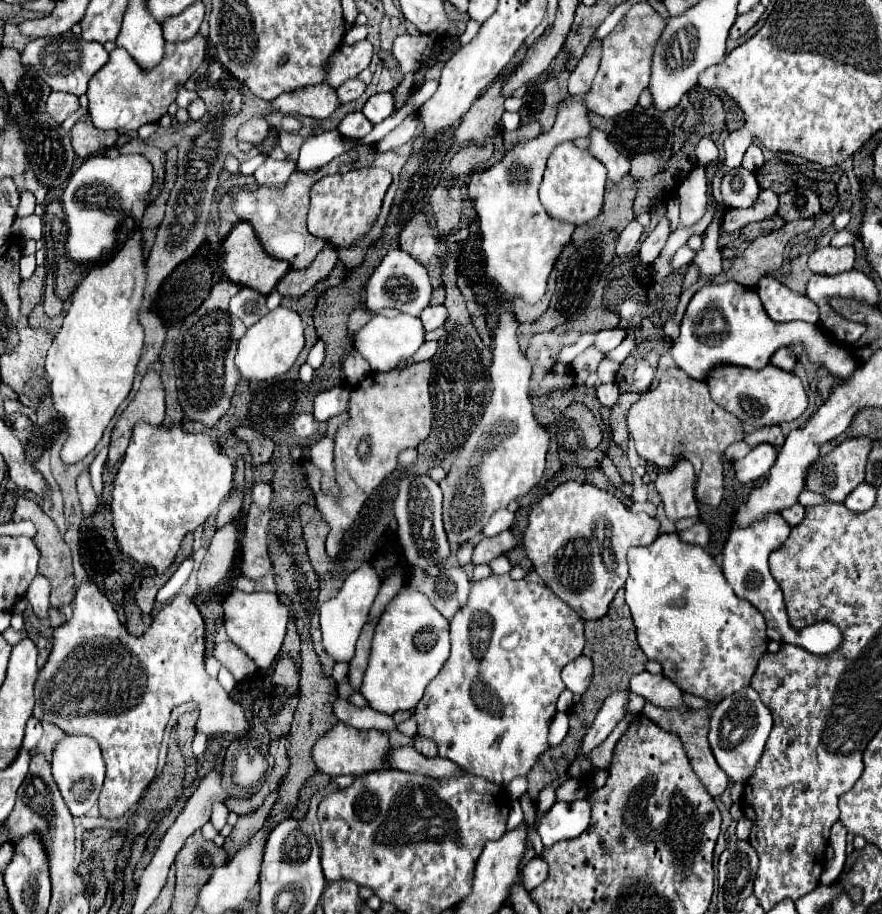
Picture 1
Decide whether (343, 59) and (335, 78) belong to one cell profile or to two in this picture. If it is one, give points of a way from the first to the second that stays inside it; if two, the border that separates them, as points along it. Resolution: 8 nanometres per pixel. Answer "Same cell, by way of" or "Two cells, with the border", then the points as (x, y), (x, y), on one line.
Same cell, by way of (337, 68)

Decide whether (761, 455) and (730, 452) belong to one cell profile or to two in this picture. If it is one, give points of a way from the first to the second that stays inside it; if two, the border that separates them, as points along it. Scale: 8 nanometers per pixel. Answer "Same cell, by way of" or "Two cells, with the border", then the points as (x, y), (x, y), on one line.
Two cells, with the border (733, 462), (745, 457), (752, 448)

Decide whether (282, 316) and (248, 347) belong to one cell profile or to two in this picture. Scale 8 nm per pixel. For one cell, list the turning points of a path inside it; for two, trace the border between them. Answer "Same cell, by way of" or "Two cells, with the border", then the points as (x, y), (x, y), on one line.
Same cell, by way of (270, 337)

